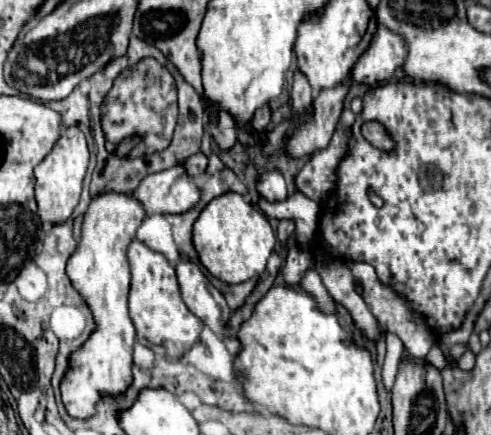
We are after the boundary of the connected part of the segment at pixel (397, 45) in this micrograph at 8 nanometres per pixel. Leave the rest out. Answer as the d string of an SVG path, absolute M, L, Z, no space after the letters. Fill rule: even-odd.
M378 26L374 40L368 50L358 58L352 68L352 80L374 86L388 80L396 68L402 66L406 58L406 44L398 34L392 34L388 28Z

